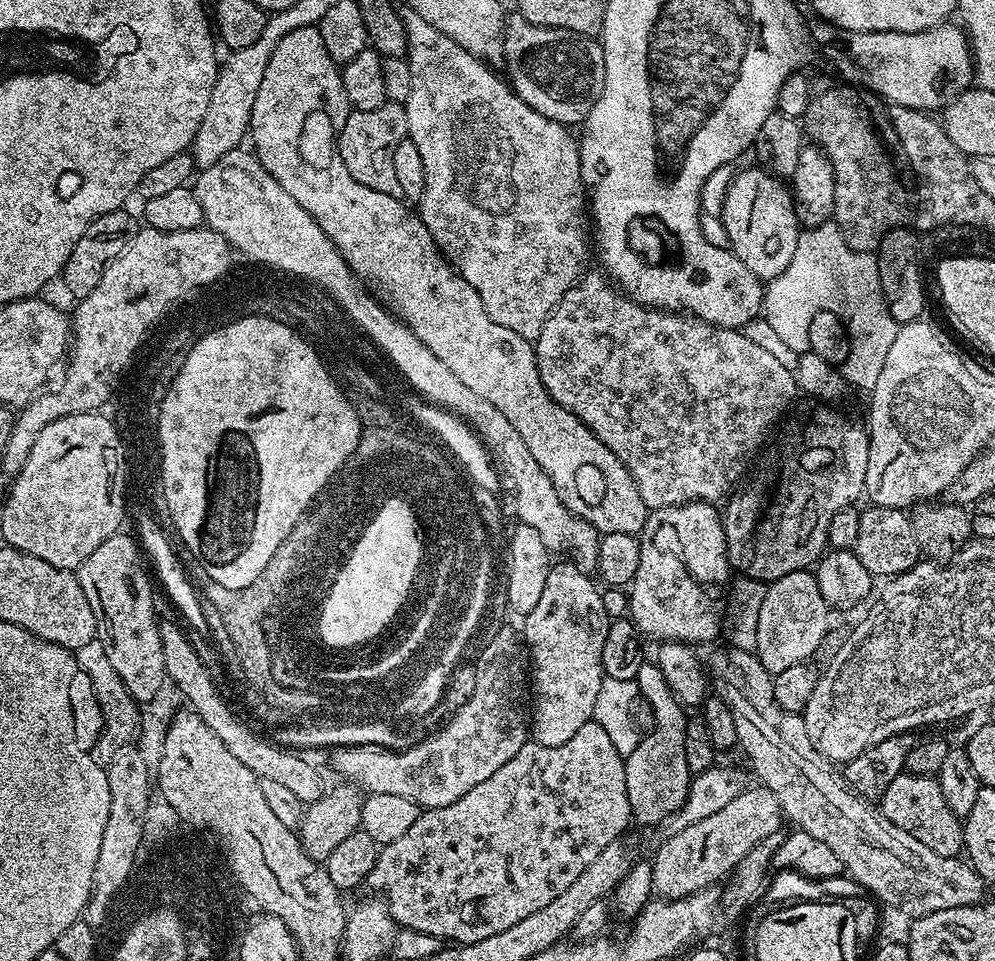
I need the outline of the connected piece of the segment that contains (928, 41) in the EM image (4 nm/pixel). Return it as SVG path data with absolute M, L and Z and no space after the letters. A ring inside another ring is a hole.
M945 22L921 32L845 32L840 30L835 35L836 61L833 62L832 68L844 79L841 81L875 92L881 100L887 100L889 104L906 106L919 112L932 114L947 108L948 103L965 88L973 87L972 46L968 43L967 32L959 23Z

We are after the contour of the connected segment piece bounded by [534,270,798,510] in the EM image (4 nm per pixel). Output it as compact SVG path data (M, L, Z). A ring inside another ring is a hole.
M585 271L584 275L576 281L576 285L566 290L562 302L558 302L558 306L546 318L542 326L542 334L534 341L536 365L538 374L542 378L542 386L548 391L550 398L558 402L558 406L570 410L570 414L577 416L596 435L598 442L602 442L602 446L609 448L622 462L622 466L635 482L642 502L650 510L689 504L695 500L703 500L705 504L716 504L731 497L734 489L741 483L739 480L743 478L748 463L755 458L756 451L763 446L764 439L772 432L772 427L783 418L784 411L792 404L792 399L798 396L793 369L778 358L774 358L774 354L769 354L764 347L750 342L750 338L746 338L743 331L734 328L719 328L700 320L697 316L659 308L646 308L638 301L625 296L607 275L597 272ZM716 436L724 436L717 445Z

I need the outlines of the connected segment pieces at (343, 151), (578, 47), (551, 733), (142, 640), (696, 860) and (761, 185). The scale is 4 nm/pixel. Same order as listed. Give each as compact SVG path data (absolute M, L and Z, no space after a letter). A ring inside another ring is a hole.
M386 102L382 106L378 106L378 110L349 111L338 137L338 147L346 170L359 184L370 186L370 190L378 190L378 194L403 197L402 185L398 183L398 177L394 171L394 150L398 150L398 142L406 139L408 139L408 123L403 103Z
M516 14L505 23L502 60L508 71L507 83L526 106L565 126L583 125L594 110L594 102L604 85L604 46L599 39L583 36L565 28L547 28L526 22Z
M560 562L564 564L553 563L549 567L546 574L546 588L542 590L542 598L538 598L534 610L530 610L530 614L523 617L524 632L522 628L522 644L526 649L526 656L532 659L532 668L530 664L530 736L533 741L542 746L562 746L562 742L570 742L570 738L574 732L582 730L582 726L586 726L586 722L592 719L592 711L594 710L594 698L598 696L598 686L604 676L604 667L602 666L602 642L606 640L606 630L610 623L610 615L604 609L604 600L596 593L596 588L592 585L593 577L589 573L582 571L571 562Z
M124 535L106 538L106 542L102 542L102 546L98 546L98 550L75 569L75 573L86 594L86 602L90 602L90 610L94 610L96 639L102 642L106 658L110 658L118 678L122 678L136 703L147 706L166 685L166 662L156 600L152 597L154 580L144 569L146 560L141 545Z
M763 786L745 787L738 798L733 798L722 810L702 818L686 830L678 830L674 838L659 841L660 849L650 860L652 890L657 897L677 900L694 894L703 888L719 885L742 858L766 838L777 835L781 830L782 813L778 798ZM721 879L721 880L720 880ZM720 880L720 881L719 881Z
M755 167L733 175L722 219L732 253L746 265L750 274L767 282L778 278L778 274L790 266L802 229L794 210L792 193L785 181L763 167Z

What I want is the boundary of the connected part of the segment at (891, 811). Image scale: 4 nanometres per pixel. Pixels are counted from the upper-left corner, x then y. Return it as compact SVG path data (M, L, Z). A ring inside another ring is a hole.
M903 771L890 786L886 786L884 795L878 801L878 807L894 826L906 830L906 834L914 834L918 842L930 846L930 850L945 854L956 854L964 846L964 830L961 817L946 806L946 798L942 796L942 786L935 776L915 776Z

